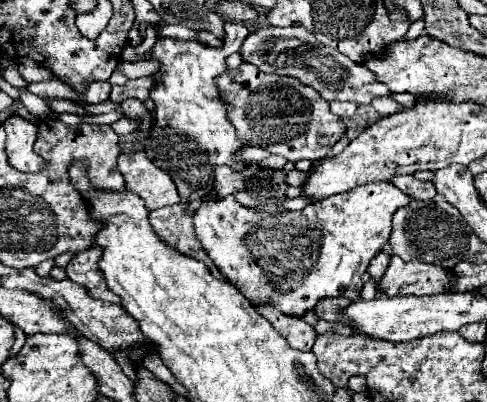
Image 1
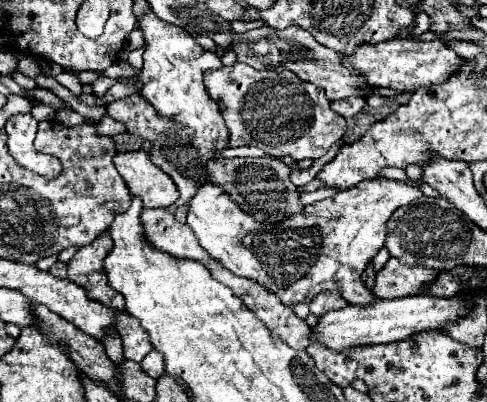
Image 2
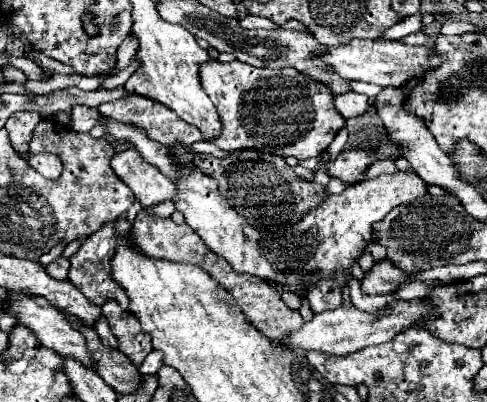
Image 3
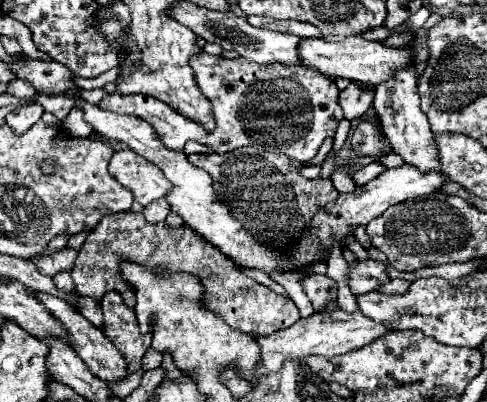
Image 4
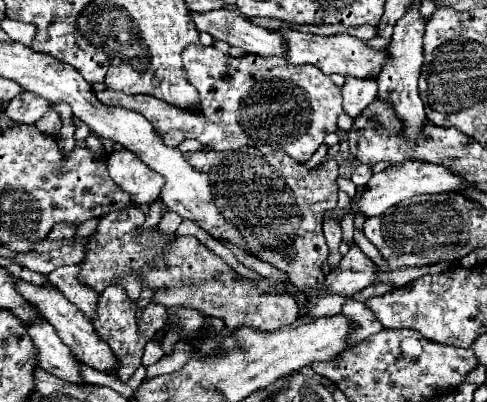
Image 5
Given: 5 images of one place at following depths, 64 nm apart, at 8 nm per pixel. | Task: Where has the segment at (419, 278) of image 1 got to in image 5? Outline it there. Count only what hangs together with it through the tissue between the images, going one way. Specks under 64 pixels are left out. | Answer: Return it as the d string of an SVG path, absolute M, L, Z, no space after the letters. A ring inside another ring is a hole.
M352 242L350 252L340 260L340 266L324 276L320 292L352 296L374 282L376 268L372 268L372 260L364 256L364 252Z

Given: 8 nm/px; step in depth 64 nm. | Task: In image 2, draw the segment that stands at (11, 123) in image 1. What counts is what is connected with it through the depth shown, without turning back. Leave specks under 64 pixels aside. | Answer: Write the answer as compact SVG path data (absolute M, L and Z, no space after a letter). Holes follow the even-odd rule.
M16 114L6 122L6 134L8 134L8 150L18 160L20 166L46 176L54 178L60 176L62 164L54 156L42 156L34 150L32 142L36 136L38 120L32 114Z

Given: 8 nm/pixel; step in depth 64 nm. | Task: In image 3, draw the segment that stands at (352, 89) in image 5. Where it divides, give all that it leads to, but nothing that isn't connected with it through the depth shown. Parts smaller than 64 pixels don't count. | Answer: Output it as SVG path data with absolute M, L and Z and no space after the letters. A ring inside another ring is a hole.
M348 90L348 92L340 94L340 96L336 96L334 106L336 106L336 110L338 110L346 120L348 120L348 118L356 118L356 116L364 114L364 112L370 108L368 96L358 94L358 92L354 92L354 90Z

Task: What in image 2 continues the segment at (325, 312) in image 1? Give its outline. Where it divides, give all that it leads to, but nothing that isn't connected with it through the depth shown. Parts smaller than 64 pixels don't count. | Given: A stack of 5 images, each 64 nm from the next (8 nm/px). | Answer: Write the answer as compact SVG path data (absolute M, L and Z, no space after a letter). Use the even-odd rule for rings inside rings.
M324 290L320 292L312 304L310 304L310 312L316 314L316 316L322 316L324 312L330 312L330 310L340 310L344 308L344 304L348 304L338 290Z

